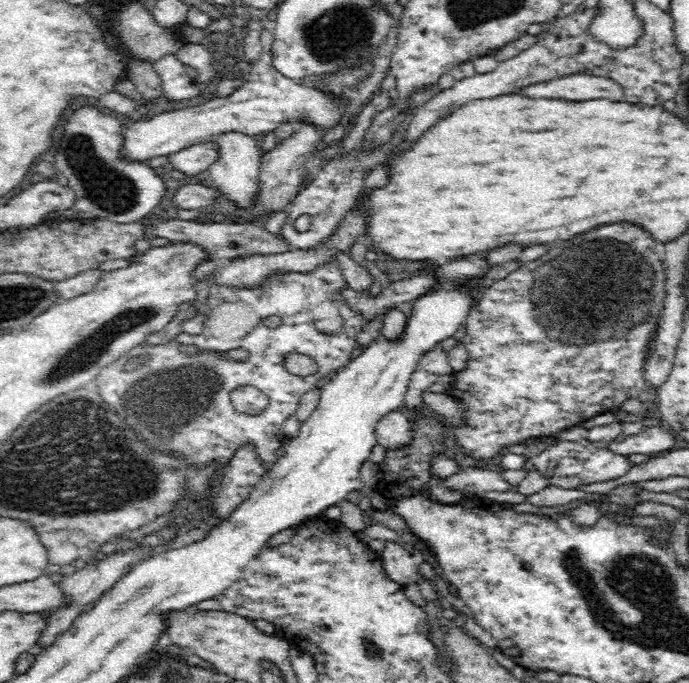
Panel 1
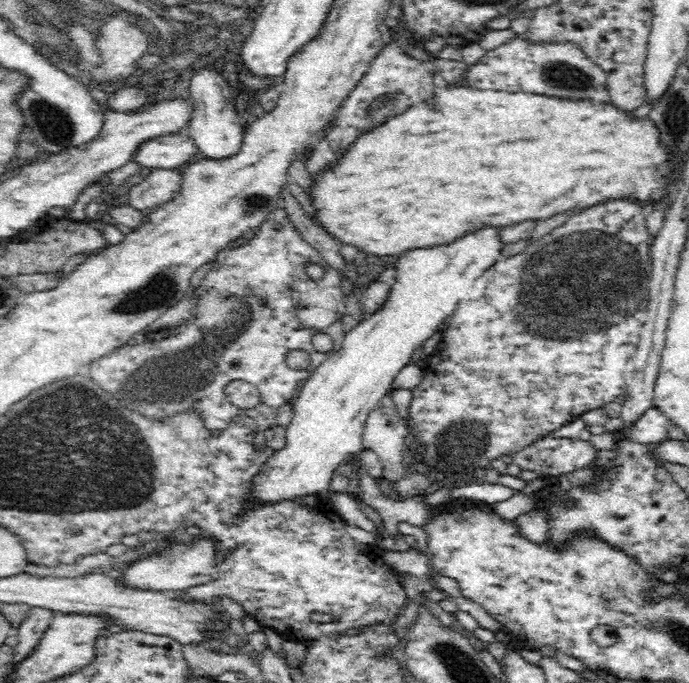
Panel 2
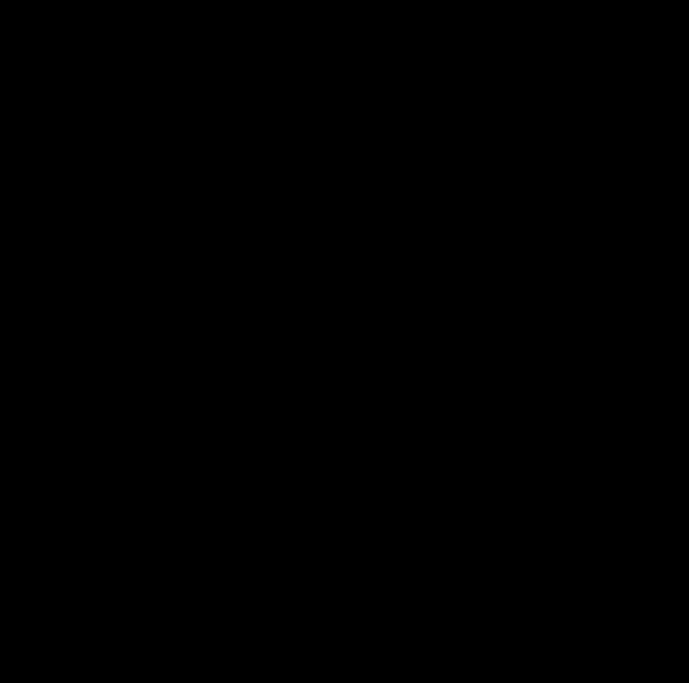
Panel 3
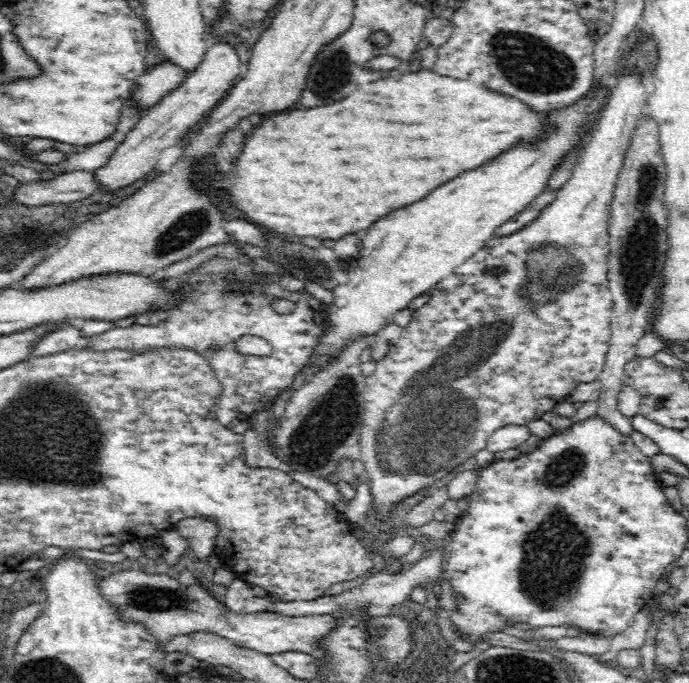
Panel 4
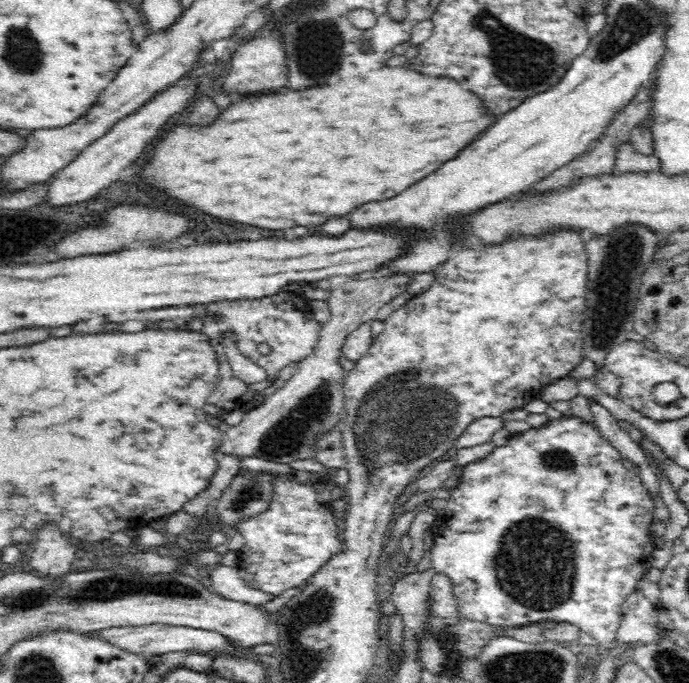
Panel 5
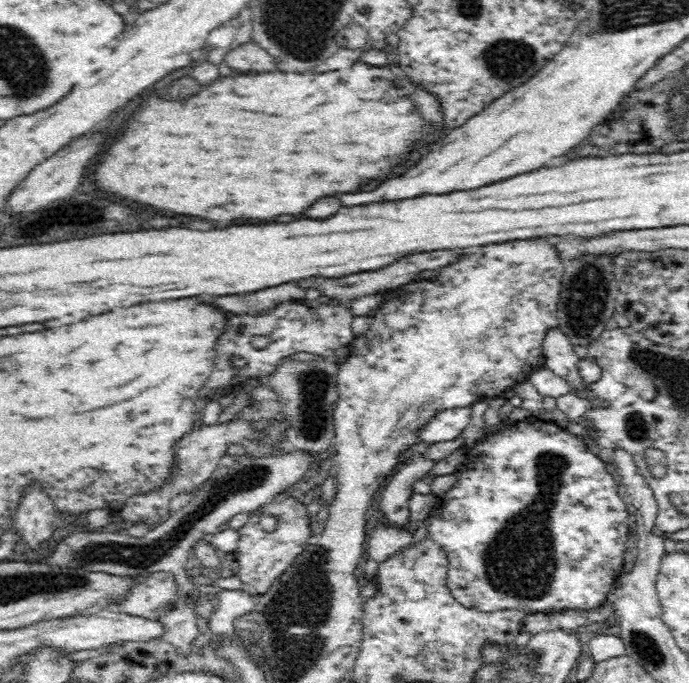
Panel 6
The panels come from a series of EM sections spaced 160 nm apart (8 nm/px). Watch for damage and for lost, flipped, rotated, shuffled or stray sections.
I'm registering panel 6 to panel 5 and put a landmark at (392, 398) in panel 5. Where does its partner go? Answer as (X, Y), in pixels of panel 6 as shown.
(392, 398)

